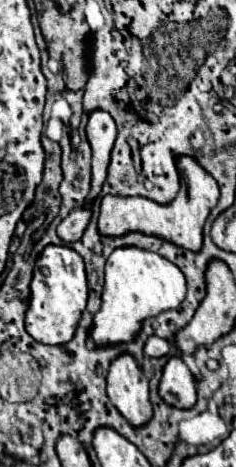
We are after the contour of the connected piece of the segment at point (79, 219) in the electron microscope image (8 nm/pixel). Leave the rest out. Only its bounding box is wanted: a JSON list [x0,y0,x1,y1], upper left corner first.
[56,207,90,243]

